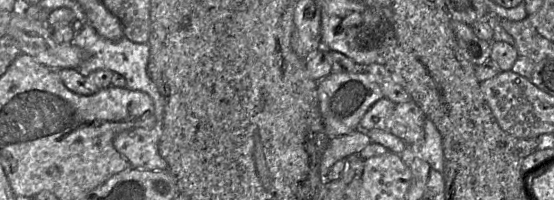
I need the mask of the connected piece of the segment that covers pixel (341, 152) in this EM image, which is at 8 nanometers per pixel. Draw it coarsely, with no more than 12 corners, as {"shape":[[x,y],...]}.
{"shape":[[362,129],[330,138],[320,162],[323,179],[337,161],[372,143]]}

